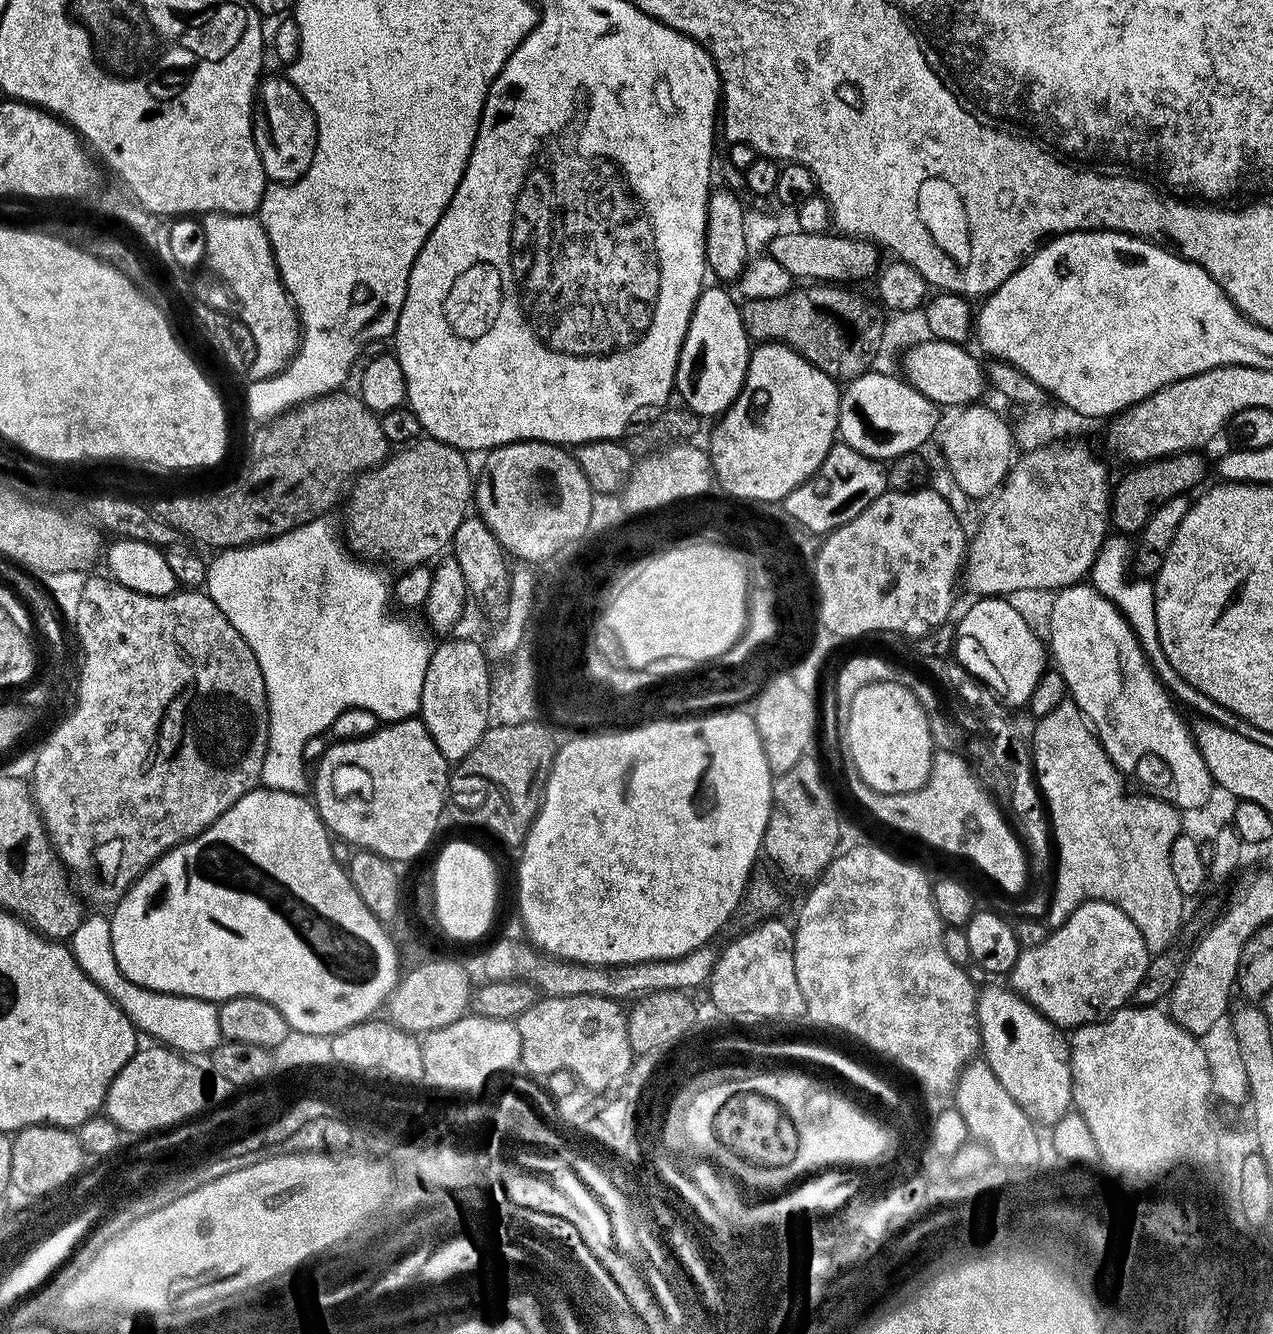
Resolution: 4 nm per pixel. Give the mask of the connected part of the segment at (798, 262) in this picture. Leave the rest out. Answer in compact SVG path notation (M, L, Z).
M783 230L767 244L767 255L782 266L792 277L800 282L852 282L875 277L881 267L881 249L870 240L854 236L822 233L804 233L801 230Z

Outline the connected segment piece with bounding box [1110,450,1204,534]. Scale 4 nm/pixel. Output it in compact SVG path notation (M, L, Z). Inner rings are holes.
M1189 450L1185 453L1177 453L1172 457L1160 457L1157 460L1147 461L1139 465L1138 470L1132 470L1124 475L1118 486L1113 487L1112 490L1112 505L1110 508L1110 520L1113 527L1122 531L1119 533L1128 534L1124 532L1133 532L1133 534L1143 531L1145 522L1152 513L1152 509L1160 507L1166 501L1171 500L1176 496L1185 495L1190 492L1190 488L1194 487L1202 478L1204 474L1204 462L1199 457L1200 454Z

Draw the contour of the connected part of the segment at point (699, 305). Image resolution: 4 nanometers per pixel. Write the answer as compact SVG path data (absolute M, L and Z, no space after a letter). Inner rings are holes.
M705 287L694 306L694 314L678 354L676 371L675 391L684 399L681 400L683 407L701 418L723 416L744 389L744 379L748 373L750 341L740 317L741 305L731 291L728 293L724 289L727 287L716 287L720 288Z

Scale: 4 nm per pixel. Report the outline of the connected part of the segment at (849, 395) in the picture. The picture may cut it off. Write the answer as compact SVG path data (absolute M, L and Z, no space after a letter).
M869 370L849 381L841 391L839 426L841 443L864 457L888 462L916 452L935 432L943 409L893 373Z

